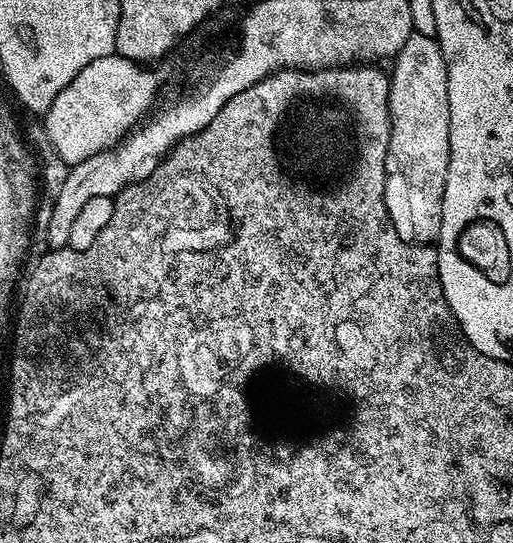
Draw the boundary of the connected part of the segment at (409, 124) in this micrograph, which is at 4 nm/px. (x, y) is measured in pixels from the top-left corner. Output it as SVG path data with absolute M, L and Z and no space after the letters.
M416 33L408 36L392 66L394 71L388 74L390 95L385 106L390 116L390 139L384 200L400 240L413 246L428 246L438 240L444 184L448 180L448 72L437 38Z

